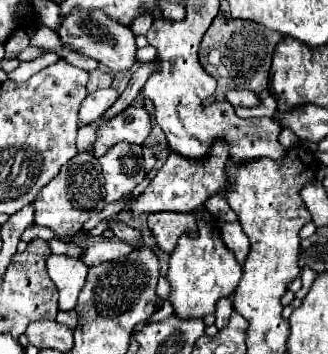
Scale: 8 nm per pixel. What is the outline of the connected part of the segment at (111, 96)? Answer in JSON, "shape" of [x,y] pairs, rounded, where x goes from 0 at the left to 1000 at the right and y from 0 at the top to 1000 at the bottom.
{"shape":[[[329,246],[329,251],[305,251],[305,257],[287,257],[287,263],[268,263],[262,280],[250,285],[244,297],[244,314],[238,314],[238,353],[268,353],[293,336],[305,336],[305,325],[360,280],[360,257]]]}

